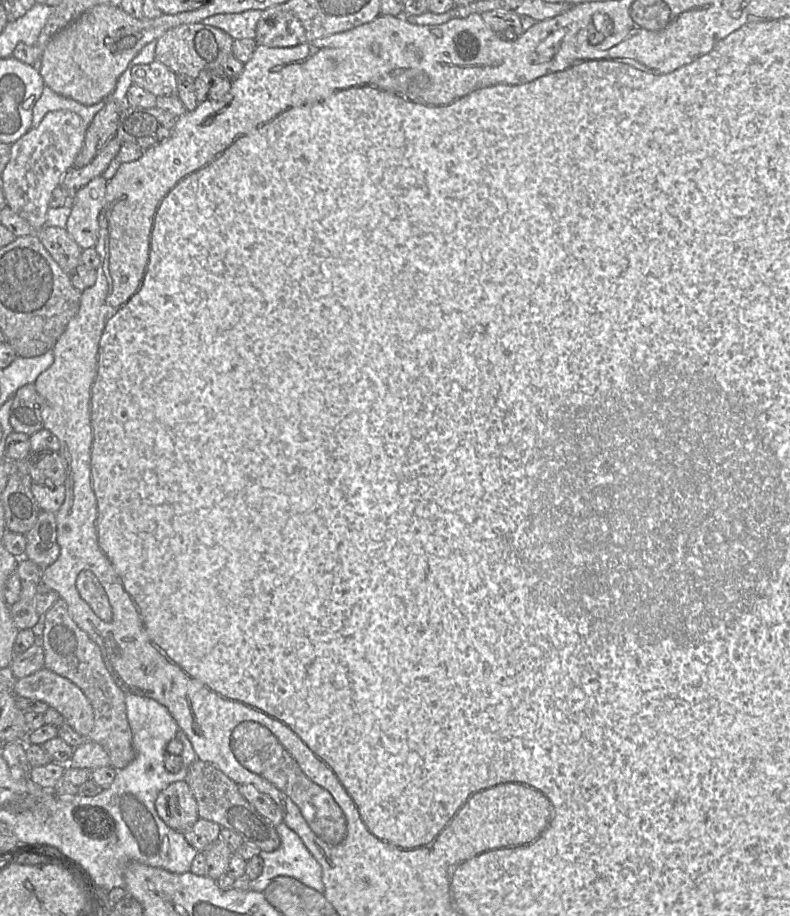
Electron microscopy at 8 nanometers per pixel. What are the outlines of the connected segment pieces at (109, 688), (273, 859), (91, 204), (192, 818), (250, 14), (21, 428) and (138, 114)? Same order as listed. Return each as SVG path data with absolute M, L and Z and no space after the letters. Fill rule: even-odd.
M59 598L43 617L45 668L78 686L93 708L94 726L87 740L101 745L108 753L111 767L125 768L135 757L132 732L128 723L126 694L116 685L106 668L99 646L71 618L67 603Z
M284 822L275 828L280 837L280 846L271 852L261 850L259 856L264 861L263 871L251 881L250 889L263 892L273 878L290 876L323 894L325 888L320 864L301 838Z
M101 175L92 179L72 197L72 211L66 230L74 241L87 249L96 247L99 239L99 215L108 181Z
M185 781L173 782L162 790L155 808L164 823L176 831L185 831L199 819L196 799Z
M246 10L240 13L222 13L201 21L229 34L234 40L255 39L257 23L263 10Z
M34 384L17 390L10 410L10 423L15 432L29 436L44 428L43 411L45 401Z
M122 107L116 136L123 142L133 142L144 150L169 138L177 116L157 107Z

